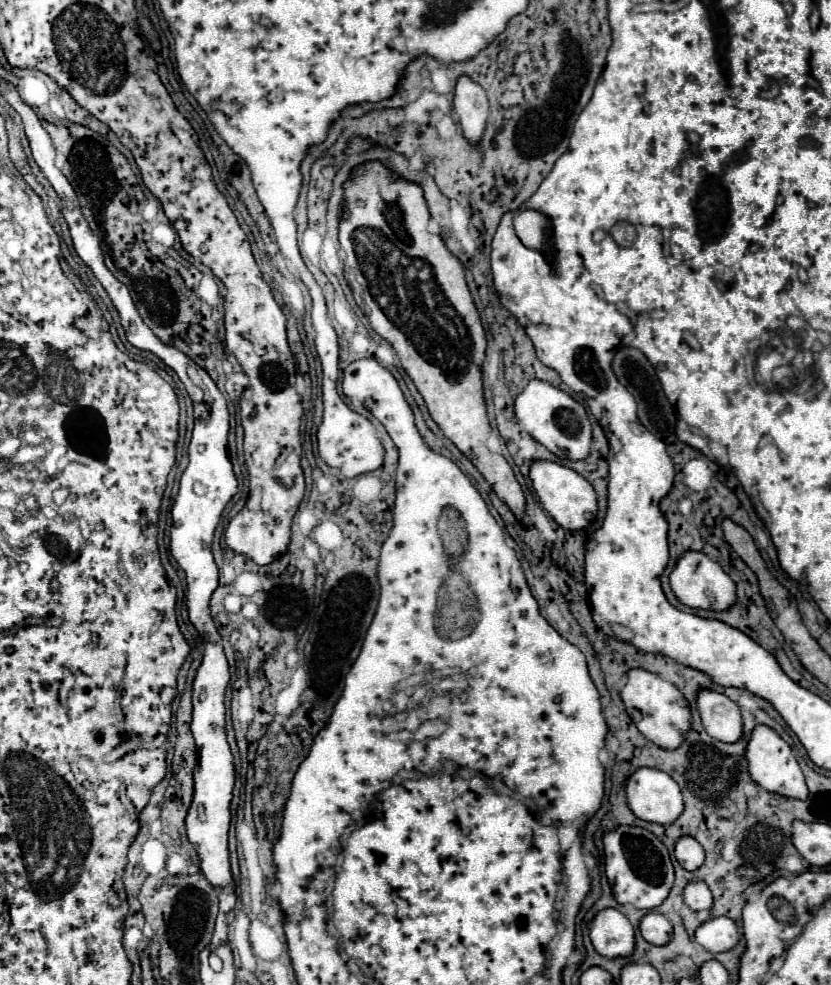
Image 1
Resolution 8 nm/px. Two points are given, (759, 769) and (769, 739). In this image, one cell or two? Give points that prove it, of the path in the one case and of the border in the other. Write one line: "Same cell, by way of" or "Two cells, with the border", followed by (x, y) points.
Same cell, by way of (763, 754)

